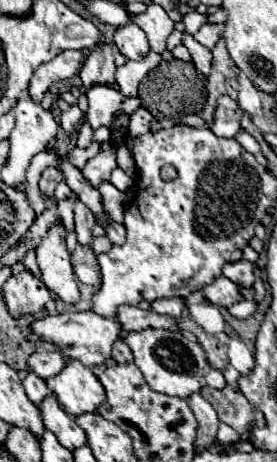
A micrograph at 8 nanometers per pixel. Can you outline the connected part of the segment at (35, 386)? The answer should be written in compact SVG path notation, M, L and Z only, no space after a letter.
M28 373L28 377L24 379L24 389L26 395L32 403L42 403L42 399L46 399L48 395L52 395L52 391L46 387L46 381L42 377L38 377L36 373Z

